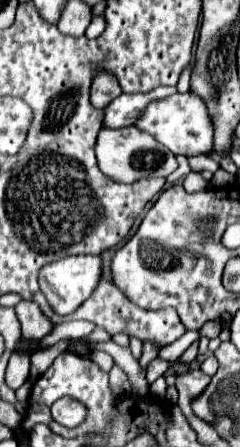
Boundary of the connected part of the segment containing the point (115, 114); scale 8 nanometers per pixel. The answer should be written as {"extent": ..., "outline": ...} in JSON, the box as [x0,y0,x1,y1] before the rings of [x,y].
{"extent":[103,85,177,129],"outline":[[[165,85],[157,87],[155,91],[149,91],[149,93],[135,93],[135,95],[123,93],[121,97],[117,97],[115,101],[111,101],[105,107],[103,127],[109,127],[109,129],[127,127],[141,115],[145,105],[149,105],[155,99],[163,99],[167,95],[173,95],[173,93],[177,93],[177,87],[165,87]]]}

